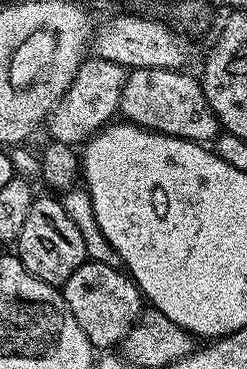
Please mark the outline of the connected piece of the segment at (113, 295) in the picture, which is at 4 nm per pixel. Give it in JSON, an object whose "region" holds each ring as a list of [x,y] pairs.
{"region":[[[86,259],[79,270],[75,270],[75,274],[65,280],[63,295],[75,322],[83,326],[83,334],[87,334],[97,350],[116,349],[127,330],[131,330],[131,326],[143,315],[141,289],[121,268],[112,268],[98,260]]]}

